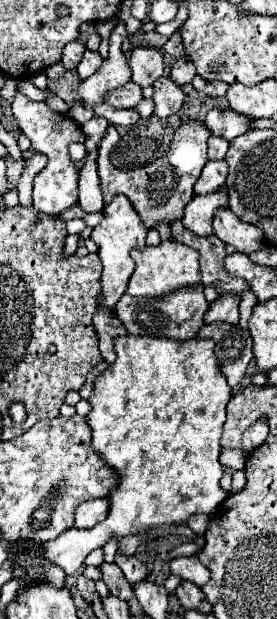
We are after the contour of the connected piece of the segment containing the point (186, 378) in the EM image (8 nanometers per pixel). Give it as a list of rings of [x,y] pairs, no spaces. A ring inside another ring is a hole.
[[[120,336],[114,344],[118,358],[94,380],[94,394],[88,400],[92,410],[86,420],[92,428],[92,448],[100,454],[102,462],[118,474],[118,484],[106,496],[110,512],[102,524],[84,530],[68,528],[44,544],[42,556],[58,564],[68,576],[80,570],[84,558],[92,550],[104,548],[110,540],[120,542],[130,536],[140,536],[152,528],[184,524],[192,514],[212,514],[214,508],[218,508],[218,504],[228,496],[220,488],[224,468],[218,456],[222,450],[220,436],[226,420],[226,404],[230,402],[232,392],[218,370],[214,342],[204,338],[178,342],[172,338]]]

